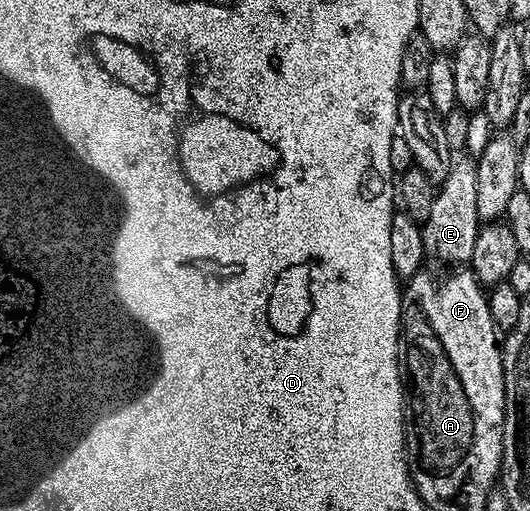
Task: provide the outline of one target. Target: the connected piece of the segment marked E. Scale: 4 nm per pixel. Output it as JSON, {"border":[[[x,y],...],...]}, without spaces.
{"border":[[[466,153],[453,154],[448,177],[440,184],[435,201],[421,226],[424,250],[431,258],[433,256],[453,265],[462,265],[471,260],[477,231],[482,224],[478,216],[476,179],[475,160]]]}

